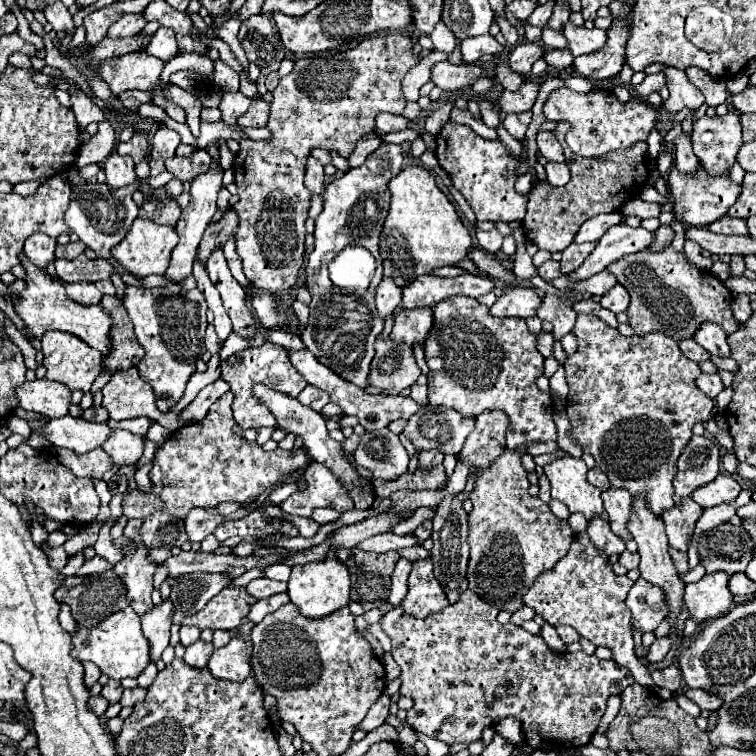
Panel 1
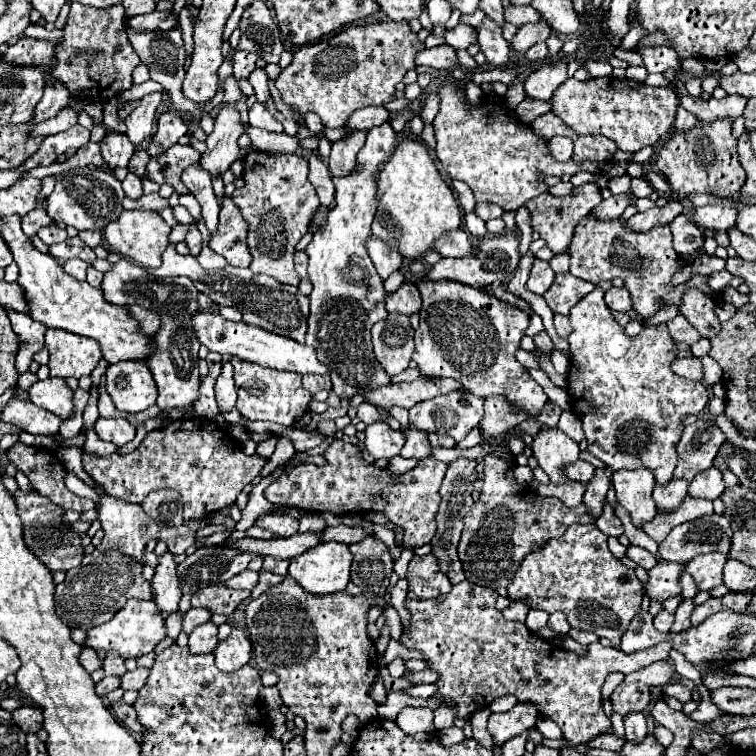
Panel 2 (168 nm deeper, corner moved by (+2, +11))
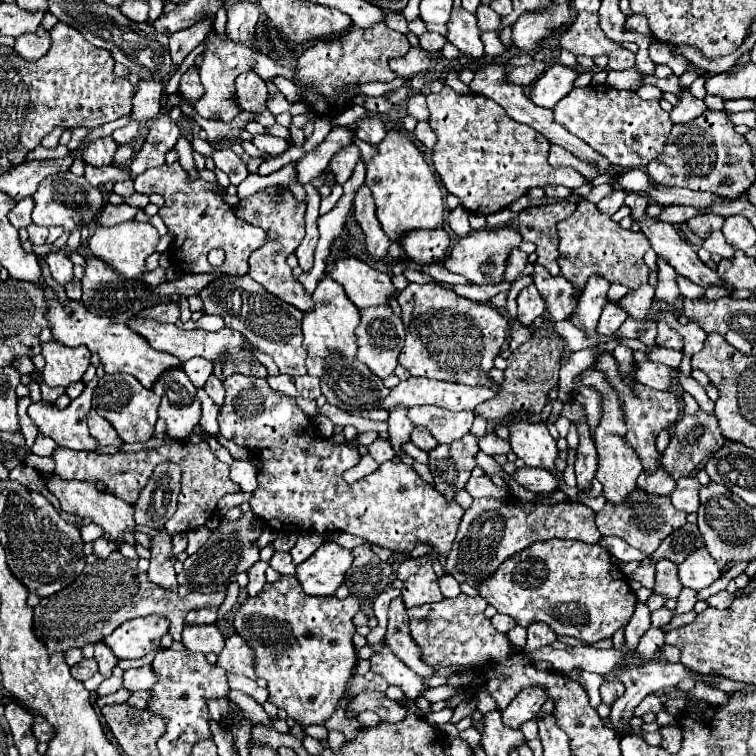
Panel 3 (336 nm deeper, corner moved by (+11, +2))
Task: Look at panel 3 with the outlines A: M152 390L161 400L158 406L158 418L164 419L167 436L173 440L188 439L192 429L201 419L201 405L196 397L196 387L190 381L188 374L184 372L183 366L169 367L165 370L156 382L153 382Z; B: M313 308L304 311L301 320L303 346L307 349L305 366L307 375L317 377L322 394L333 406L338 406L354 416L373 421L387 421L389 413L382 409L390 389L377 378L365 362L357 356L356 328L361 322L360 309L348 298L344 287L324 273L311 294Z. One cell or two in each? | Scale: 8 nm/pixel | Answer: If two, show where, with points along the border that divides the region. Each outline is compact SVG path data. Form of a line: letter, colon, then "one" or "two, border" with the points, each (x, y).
A: one
B: one

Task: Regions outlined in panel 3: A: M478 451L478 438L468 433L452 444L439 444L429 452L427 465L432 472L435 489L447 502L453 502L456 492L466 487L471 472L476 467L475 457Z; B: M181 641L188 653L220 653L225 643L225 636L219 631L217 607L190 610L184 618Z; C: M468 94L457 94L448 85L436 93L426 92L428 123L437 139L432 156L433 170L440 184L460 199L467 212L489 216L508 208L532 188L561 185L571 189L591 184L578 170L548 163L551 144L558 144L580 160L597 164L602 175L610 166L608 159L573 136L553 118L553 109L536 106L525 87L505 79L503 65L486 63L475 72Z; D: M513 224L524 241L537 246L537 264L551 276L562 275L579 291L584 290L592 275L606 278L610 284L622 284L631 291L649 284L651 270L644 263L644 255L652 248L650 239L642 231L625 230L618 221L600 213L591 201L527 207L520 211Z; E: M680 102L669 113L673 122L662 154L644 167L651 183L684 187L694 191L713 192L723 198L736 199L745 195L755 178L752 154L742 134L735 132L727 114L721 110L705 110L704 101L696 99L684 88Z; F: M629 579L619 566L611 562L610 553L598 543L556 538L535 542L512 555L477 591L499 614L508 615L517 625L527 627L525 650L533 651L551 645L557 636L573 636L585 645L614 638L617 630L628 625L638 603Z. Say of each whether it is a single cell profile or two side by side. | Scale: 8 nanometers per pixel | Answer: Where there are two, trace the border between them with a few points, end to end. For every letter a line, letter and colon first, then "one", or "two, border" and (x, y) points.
A: one
B: two, border (217, 623), (200, 624), (184, 625)
C: two, border (471, 93), (479, 93), (489, 97), (514, 120), (533, 127), (551, 143)
D: two, border (577, 203), (575, 211), (556, 226), (558, 234), (556, 262), (560, 274)
E: two, border (705, 111), (690, 121), (673, 125)
F: two, border (526, 626), (533, 621), (543, 621), (557, 635)

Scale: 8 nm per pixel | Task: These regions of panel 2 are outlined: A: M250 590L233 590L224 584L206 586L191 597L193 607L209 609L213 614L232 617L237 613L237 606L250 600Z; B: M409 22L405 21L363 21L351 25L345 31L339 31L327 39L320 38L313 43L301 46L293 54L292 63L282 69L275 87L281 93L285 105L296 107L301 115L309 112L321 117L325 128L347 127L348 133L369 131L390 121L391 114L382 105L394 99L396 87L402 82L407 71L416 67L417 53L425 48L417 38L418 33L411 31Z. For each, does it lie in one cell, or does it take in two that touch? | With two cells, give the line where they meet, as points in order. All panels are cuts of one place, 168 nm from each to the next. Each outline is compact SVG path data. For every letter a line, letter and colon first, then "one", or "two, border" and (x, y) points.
A: one
B: two, border (381, 106), (369, 105), (359, 108), (348, 117), (344, 123), (345, 125)

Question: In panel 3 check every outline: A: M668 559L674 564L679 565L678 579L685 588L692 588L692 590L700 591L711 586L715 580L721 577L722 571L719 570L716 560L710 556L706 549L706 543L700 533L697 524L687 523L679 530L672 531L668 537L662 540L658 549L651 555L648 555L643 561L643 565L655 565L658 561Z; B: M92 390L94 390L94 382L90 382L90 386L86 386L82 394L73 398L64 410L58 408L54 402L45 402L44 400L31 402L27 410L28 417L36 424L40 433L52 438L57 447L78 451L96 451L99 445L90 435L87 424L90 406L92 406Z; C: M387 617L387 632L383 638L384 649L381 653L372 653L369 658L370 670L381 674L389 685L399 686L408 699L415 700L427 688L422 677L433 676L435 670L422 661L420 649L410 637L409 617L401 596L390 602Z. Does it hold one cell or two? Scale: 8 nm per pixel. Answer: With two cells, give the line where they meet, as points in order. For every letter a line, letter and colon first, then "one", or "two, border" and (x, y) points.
A: two, border (705, 548), (695, 549), (679, 565)
B: one
C: two, border (384, 645), (403, 663), (421, 677)

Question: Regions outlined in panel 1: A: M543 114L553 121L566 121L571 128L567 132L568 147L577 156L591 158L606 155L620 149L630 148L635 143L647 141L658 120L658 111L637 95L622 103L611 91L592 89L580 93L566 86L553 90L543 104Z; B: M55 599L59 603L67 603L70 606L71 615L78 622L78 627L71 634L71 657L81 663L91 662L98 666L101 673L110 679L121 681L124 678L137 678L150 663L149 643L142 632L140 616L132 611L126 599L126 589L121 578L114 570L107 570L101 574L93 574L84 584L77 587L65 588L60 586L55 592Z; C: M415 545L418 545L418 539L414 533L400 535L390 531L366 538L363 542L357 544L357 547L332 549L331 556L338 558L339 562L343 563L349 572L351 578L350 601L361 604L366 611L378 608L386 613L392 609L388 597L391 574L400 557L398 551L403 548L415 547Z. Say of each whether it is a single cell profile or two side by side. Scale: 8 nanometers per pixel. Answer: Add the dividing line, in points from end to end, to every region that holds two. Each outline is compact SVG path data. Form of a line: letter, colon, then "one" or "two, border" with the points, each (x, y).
A: one
B: two, border (128, 605), (119, 611), (110, 613), (91, 627), (78, 624)
C: two, border (355, 547), (376, 552), (397, 551)

